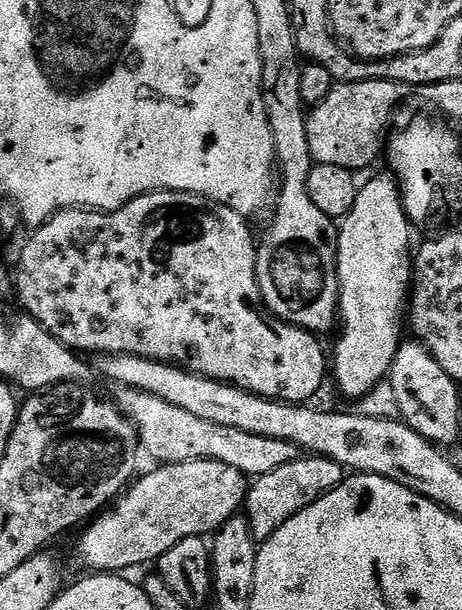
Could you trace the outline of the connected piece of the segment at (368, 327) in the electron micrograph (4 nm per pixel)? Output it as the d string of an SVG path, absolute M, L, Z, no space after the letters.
M387 173L360 186L357 201L353 201L353 209L342 219L338 228L339 310L337 315L341 320L341 327L343 323L343 332L335 343L335 355L333 351L333 379L339 382L340 389L351 399L359 399L362 395L369 394L382 379L384 382L390 376L393 357L397 357L397 349L404 338L405 300L413 286L411 230L413 224L403 208L399 184Z

